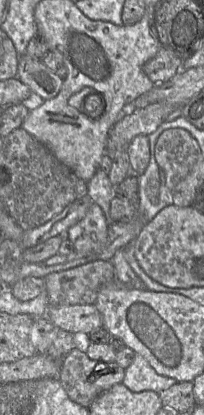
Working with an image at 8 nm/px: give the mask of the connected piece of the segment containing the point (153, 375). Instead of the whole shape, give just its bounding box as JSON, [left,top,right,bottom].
[122,354,176,393]

